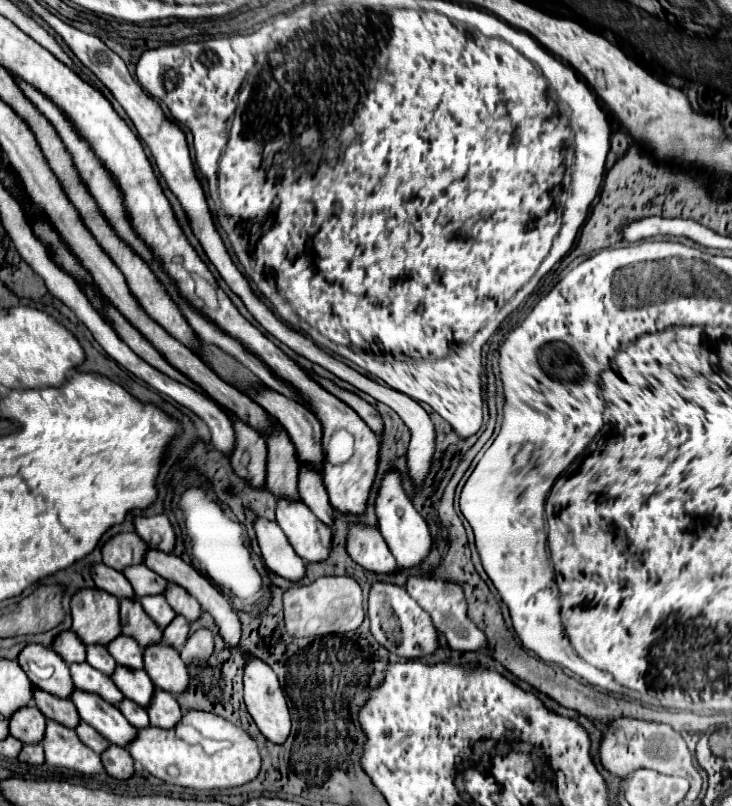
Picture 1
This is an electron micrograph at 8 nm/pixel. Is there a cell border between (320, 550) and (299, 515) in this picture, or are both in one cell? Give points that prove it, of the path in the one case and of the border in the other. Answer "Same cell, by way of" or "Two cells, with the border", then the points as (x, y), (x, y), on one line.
Same cell, by way of (306, 533)

